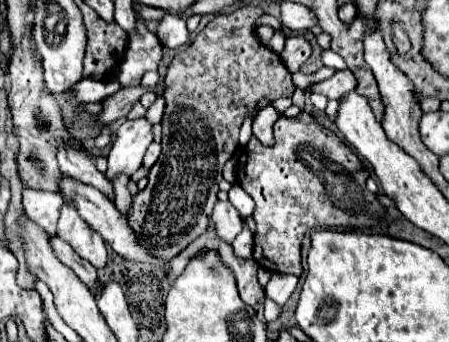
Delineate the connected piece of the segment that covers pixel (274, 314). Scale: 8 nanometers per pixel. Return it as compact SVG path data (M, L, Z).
M265 298L264 301L264 318L266 322L271 322L276 320L280 313L282 312L283 307L277 305L274 301Z

